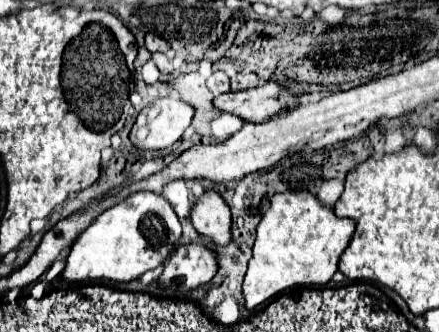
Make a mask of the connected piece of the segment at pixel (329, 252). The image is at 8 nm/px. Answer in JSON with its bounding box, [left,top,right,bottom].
[243,191,355,309]

